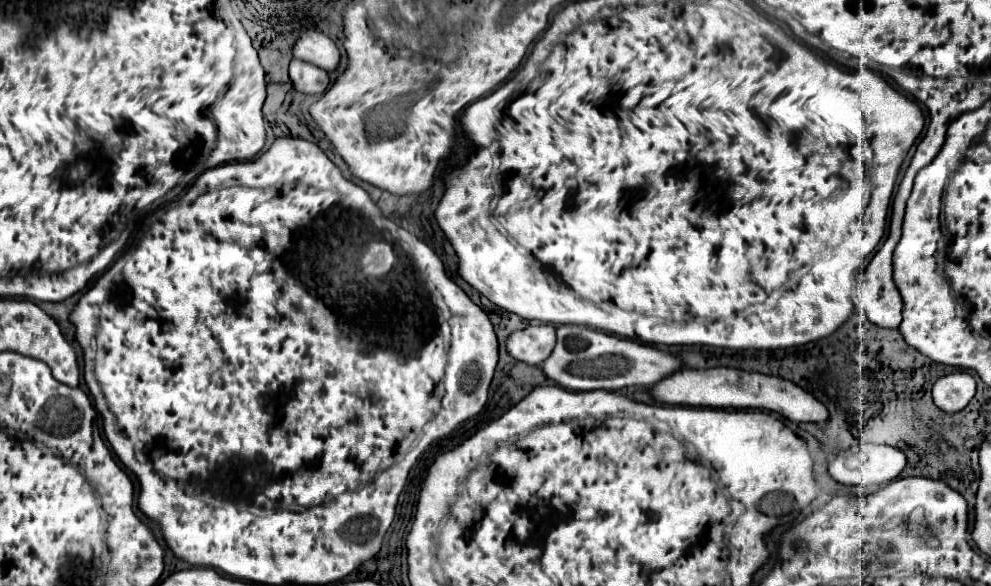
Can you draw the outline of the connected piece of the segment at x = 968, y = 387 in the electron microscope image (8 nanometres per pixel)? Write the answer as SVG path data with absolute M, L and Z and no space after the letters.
M953 372L941 376L933 386L933 400L945 412L963 410L975 396L975 380L969 372Z

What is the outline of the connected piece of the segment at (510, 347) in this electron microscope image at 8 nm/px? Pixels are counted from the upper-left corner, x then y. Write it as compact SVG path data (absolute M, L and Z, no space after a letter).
M527 326L507 336L505 348L511 358L539 366L555 346L553 326Z

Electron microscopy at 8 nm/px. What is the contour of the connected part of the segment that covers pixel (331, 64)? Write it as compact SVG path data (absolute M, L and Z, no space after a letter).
M307 28L299 34L293 46L293 56L325 70L333 70L339 64L337 46L329 36L325 36L317 28Z

